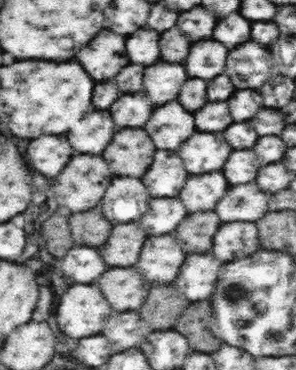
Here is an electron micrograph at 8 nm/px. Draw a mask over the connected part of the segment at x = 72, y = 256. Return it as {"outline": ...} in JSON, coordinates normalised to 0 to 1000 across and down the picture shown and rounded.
{"outline":[[[240,670],[203,705],[216,741],[277,768],[311,768],[338,751],[345,735],[365,730],[365,719],[351,719],[348,697],[338,697],[318,670]]]}

